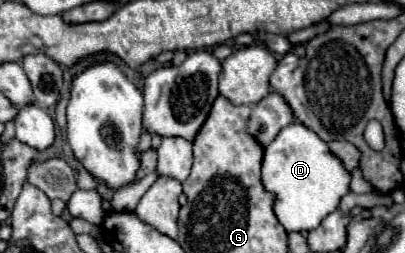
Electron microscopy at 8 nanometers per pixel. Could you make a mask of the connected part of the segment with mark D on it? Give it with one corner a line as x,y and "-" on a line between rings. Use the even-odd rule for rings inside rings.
298,121
286,125
264,149
262,185
274,193
274,213
286,231
310,231
318,227
324,215
338,209
340,197
348,193
348,183
350,173
328,151
328,143

